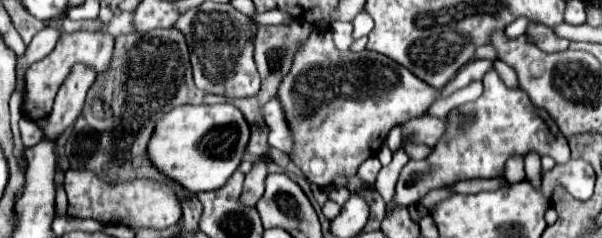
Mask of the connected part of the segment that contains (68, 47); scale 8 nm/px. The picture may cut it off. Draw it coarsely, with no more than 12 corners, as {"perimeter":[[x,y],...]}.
{"perimeter":[[63,34],[25,74],[23,118],[49,116],[75,64],[111,66],[113,36]]}

